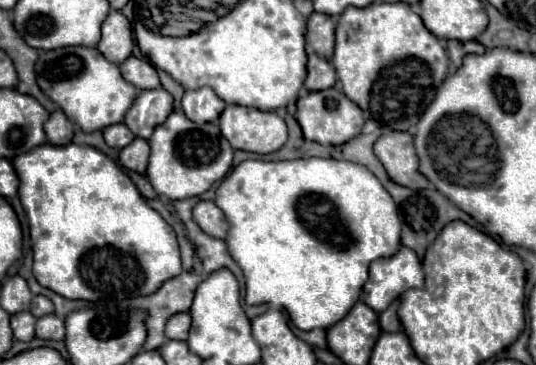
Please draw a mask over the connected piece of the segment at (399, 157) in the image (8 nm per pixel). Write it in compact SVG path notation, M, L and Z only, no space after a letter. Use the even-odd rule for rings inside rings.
M383 132L375 142L375 156L385 166L393 182L413 190L425 190L429 186L429 180L417 170L419 160L409 132Z

